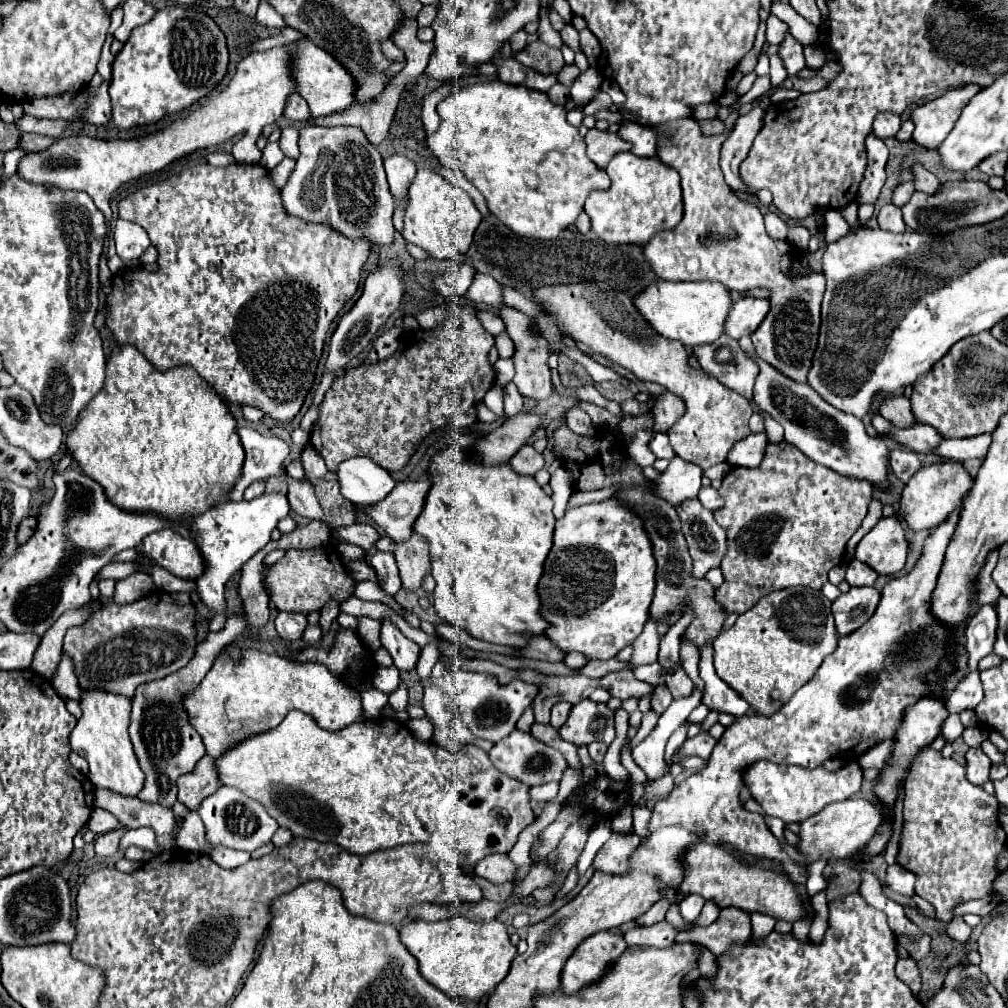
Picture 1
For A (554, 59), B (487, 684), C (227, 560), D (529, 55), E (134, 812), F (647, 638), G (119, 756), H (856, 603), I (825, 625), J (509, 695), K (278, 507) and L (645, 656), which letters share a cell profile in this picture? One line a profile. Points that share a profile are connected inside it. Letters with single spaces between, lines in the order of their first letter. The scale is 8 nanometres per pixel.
A D
B J
C K
E
F L
G
H
I

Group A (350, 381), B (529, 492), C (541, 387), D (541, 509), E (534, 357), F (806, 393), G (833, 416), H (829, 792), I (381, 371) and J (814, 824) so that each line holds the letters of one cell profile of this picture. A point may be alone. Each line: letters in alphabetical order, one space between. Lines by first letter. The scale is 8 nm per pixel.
A I
B D
C E
F G
H
J

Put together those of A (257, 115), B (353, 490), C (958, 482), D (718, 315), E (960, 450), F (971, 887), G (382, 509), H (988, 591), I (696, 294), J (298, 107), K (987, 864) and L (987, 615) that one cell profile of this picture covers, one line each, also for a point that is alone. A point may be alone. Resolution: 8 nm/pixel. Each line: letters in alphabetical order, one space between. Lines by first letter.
A
B
C
D I
E
F K
G
H
J
L

